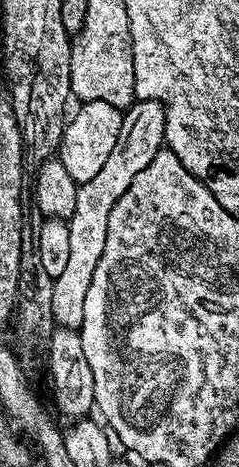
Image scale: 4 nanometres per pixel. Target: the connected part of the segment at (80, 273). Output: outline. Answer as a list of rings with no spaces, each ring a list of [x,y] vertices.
[[[135,100],[134,104],[122,114],[120,135],[112,155],[100,167],[98,174],[81,182],[76,195],[76,211],[68,218],[68,240],[70,250],[63,273],[54,278],[52,287],[52,315],[59,326],[81,330],[84,319],[84,299],[88,296],[88,287],[92,287],[92,274],[100,255],[104,255],[104,239],[108,239],[108,215],[112,207],[128,191],[132,179],[152,163],[166,139],[166,107],[161,101]]]

